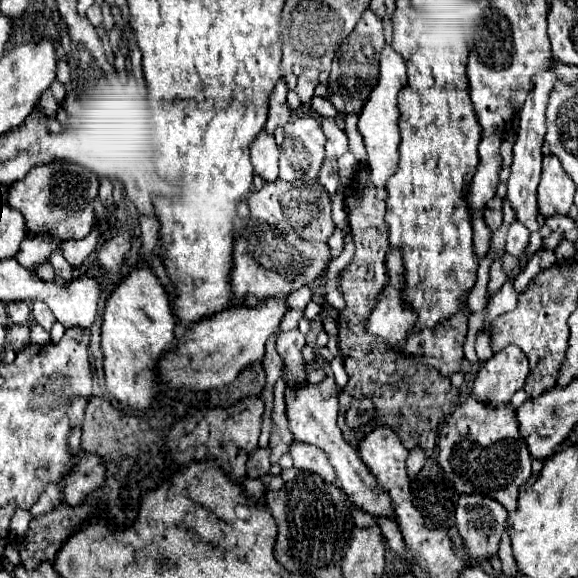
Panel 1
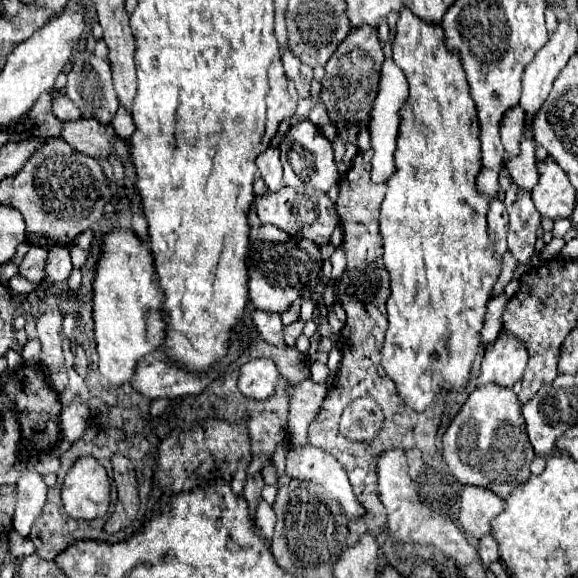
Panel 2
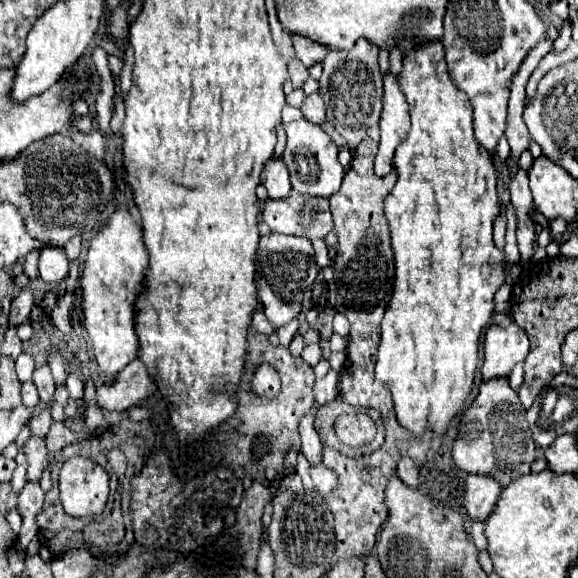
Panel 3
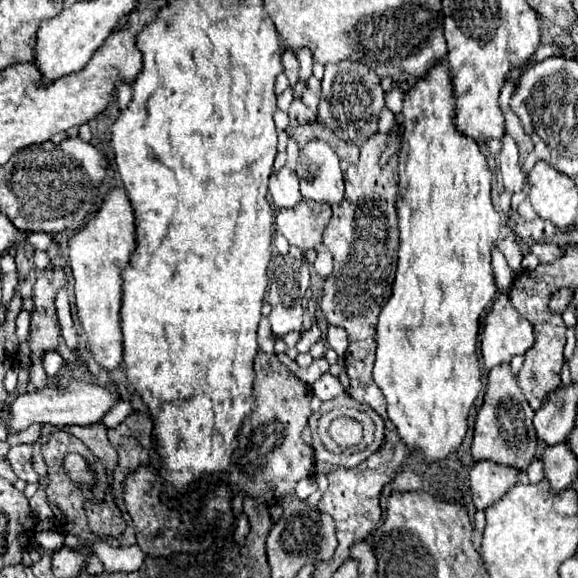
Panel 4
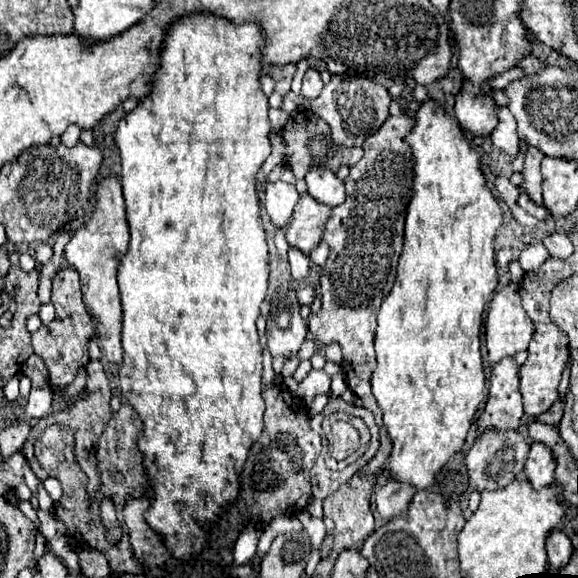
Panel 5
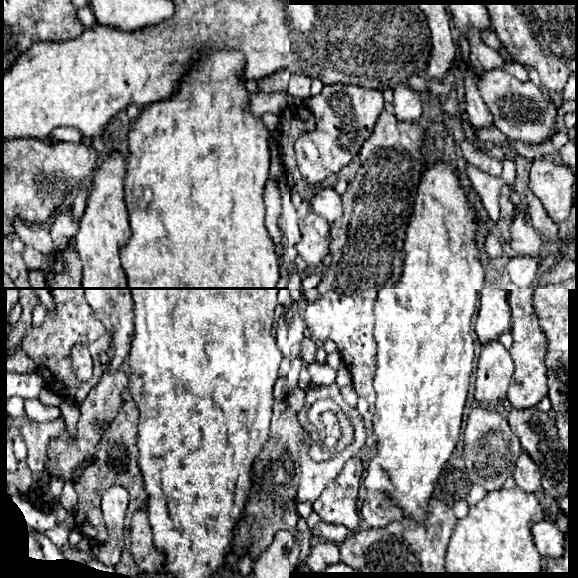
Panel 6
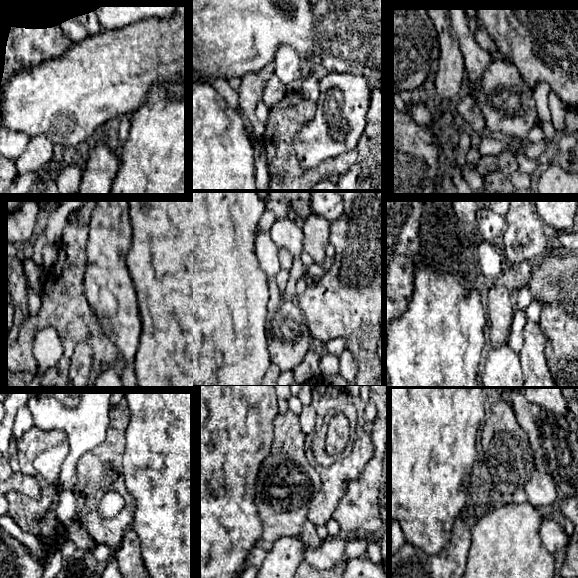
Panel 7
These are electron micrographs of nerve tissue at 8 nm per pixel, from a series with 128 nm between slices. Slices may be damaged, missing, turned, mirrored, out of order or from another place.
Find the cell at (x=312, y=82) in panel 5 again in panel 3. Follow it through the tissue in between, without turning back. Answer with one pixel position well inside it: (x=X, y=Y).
(x=315, y=112)

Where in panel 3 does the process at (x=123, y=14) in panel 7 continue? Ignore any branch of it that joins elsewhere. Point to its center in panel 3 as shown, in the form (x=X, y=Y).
(x=58, y=39)

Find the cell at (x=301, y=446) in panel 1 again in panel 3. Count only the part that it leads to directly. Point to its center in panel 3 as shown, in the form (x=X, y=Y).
(x=325, y=481)

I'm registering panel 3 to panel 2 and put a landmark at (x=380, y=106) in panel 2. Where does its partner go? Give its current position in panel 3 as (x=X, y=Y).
(x=380, y=106)

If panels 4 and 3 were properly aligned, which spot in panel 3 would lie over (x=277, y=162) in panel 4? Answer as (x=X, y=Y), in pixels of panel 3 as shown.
(x=272, y=162)

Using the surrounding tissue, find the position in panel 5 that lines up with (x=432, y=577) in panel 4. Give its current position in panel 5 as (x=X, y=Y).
(x=426, y=574)

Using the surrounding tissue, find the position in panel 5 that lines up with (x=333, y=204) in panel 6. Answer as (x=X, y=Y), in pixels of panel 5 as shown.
(x=336, y=195)

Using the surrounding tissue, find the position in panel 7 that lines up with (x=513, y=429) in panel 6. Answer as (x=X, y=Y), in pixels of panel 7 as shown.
(x=529, y=438)

